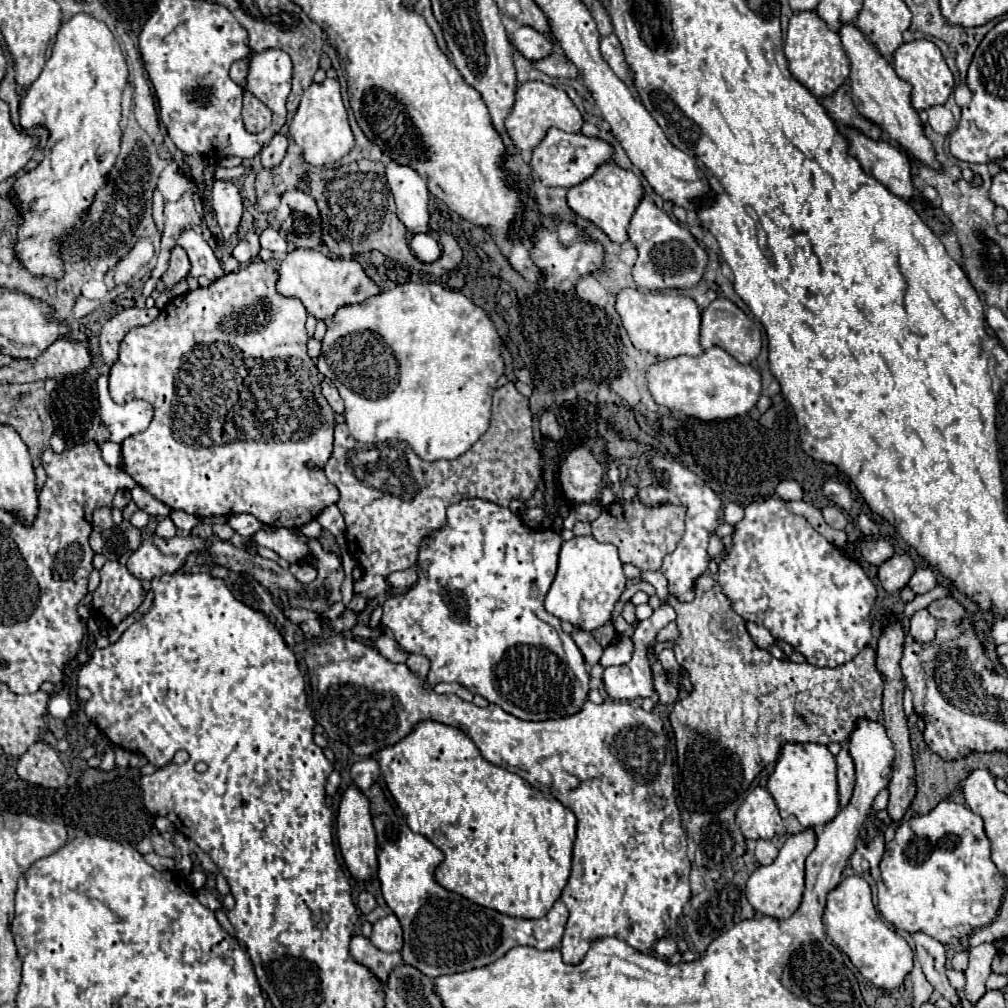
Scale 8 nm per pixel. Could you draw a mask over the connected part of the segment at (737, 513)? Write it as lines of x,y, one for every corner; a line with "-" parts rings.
726,503
724,509
722,509
722,521
724,523
730,523
730,525
736,525
738,521
742,521
744,517
744,509
736,503

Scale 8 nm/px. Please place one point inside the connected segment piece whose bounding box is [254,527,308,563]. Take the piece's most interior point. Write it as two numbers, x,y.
287,545

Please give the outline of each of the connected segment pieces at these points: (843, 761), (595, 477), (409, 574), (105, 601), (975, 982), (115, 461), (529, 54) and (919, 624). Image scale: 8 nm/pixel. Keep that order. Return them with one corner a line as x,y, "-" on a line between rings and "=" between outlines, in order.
846,747
840,749
840,753
836,755
836,763
838,763
838,795
840,795
840,809
844,809
852,797
852,789
854,789
854,763
852,757
848,753
=
576,447
560,465
560,481
572,503
590,503
598,497
606,467
584,447
=
416,567
406,569
406,571
394,571
394,573
386,575
386,583
388,585
394,585
396,589
412,587
416,583
=
108,561
100,569
100,585
92,595
92,605
112,625
118,625
140,607
144,597
142,581
130,575
118,561
=
984,943
984,945
978,945
978,947
970,947
968,949
968,969
970,971
970,991
972,991
972,999
968,999
972,1005
978,1003
980,999
980,991
986,991
984,983
988,979
988,975
992,973
990,971
990,963
996,955
996,947
992,943
=
104,441
100,443
100,449
102,449
102,457
108,465
120,465
122,463
122,457
120,457
120,445
118,443
112,443
112,441
=
528,25
520,27
520,29
512,35
512,41
514,41
514,45
518,47
518,51
520,51
526,59
530,59
530,61
540,61
540,59
548,57
548,55
552,53
554,45
556,45
554,39
546,37
544,33
536,31
536,29
528,27
=
926,609
914,613
910,619
910,635
918,643
930,643
936,635
936,619

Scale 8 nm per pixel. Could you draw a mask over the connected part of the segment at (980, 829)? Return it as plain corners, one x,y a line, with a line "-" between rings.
940,801
930,813
916,815
900,823
894,839
886,843
886,851
880,861
880,879
876,883
878,909
888,923
908,933
922,931
944,945
992,923
1004,895
1004,877
990,859
990,845
982,817
954,801

